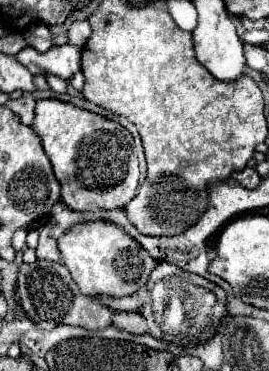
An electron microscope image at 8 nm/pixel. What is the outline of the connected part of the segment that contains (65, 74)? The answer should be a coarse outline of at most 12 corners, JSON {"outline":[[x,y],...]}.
{"outline":[[26,46],[16,56],[34,74],[68,80],[80,70],[82,48],[48,52]]}

